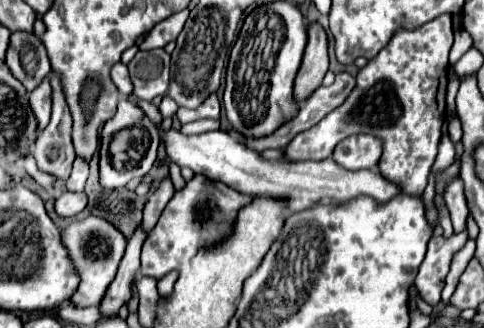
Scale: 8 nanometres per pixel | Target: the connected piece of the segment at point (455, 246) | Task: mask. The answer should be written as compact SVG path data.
M466 229L449 238L431 236L425 260L419 266L419 274L415 278L415 286L429 306L437 306L441 302L441 290L445 286L445 276L451 268L451 260L465 246L467 240Z

